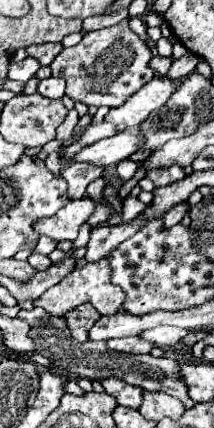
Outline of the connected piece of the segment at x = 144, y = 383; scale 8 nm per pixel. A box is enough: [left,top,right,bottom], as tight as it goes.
[21,308,197,408]

